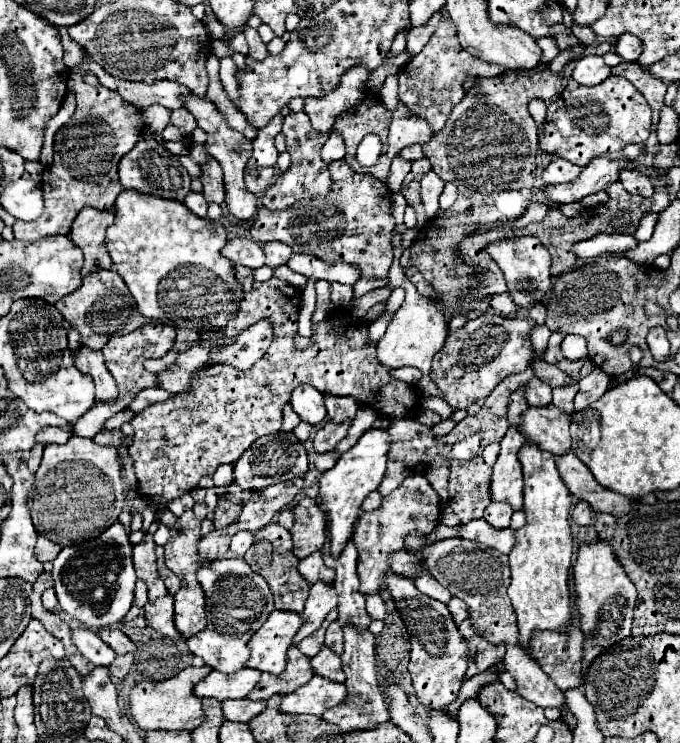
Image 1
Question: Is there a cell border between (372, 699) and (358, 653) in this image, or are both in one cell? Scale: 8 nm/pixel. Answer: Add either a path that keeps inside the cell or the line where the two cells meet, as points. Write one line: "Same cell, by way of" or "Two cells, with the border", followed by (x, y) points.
Same cell, by way of (364, 688), (355, 659)

